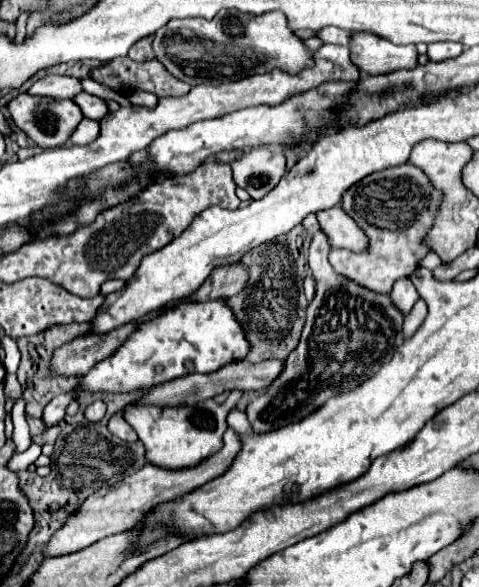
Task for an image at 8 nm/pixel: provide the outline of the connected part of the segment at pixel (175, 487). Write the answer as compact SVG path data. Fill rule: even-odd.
M227 428L225 436L223 436L223 448L219 452L215 452L213 456L209 456L207 460L203 460L197 466L191 468L183 468L183 470L167 470L167 468L159 468L155 464L147 464L145 468L141 468L139 472L123 478L121 482L117 482L115 486L109 488L101 488L99 492L91 494L81 510L77 514L73 514L67 524L51 538L51 542L47 544L47 556L59 556L59 554L71 554L77 552L81 548L87 548L91 544L95 544L97 540L117 534L117 532L125 532L129 528L137 528L145 522L145 516L159 504L171 502L171 500L179 500L181 496L201 488L203 484L223 476L221 472L227 472L227 468L231 466L231 462L235 460L235 456L241 452L241 438L237 436L237 432L233 428Z

